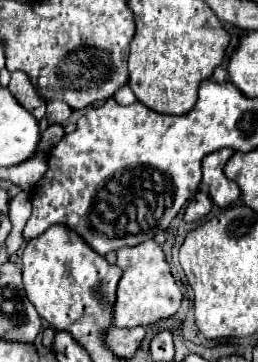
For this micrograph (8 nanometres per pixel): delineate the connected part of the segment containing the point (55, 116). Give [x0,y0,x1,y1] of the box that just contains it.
[47,101,71,125]

